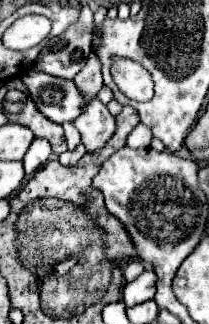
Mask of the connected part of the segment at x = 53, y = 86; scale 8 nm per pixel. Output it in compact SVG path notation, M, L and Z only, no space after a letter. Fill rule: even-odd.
M26 72L22 76L36 108L52 122L64 124L78 118L88 106L88 98L76 88L74 80L56 78L44 72Z

